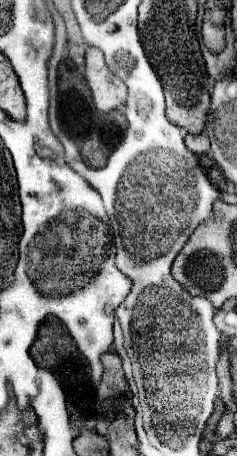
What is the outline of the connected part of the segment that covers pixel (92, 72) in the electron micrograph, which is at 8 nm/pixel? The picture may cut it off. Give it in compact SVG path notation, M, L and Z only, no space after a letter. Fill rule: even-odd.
M98 48L86 50L86 72L84 78L92 92L94 106L100 112L110 112L126 102L126 84L118 80L104 64L104 54Z

